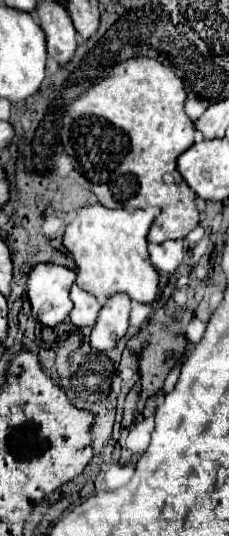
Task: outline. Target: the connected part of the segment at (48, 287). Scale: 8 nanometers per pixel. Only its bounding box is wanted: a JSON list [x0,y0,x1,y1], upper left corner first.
[28,264,76,326]

